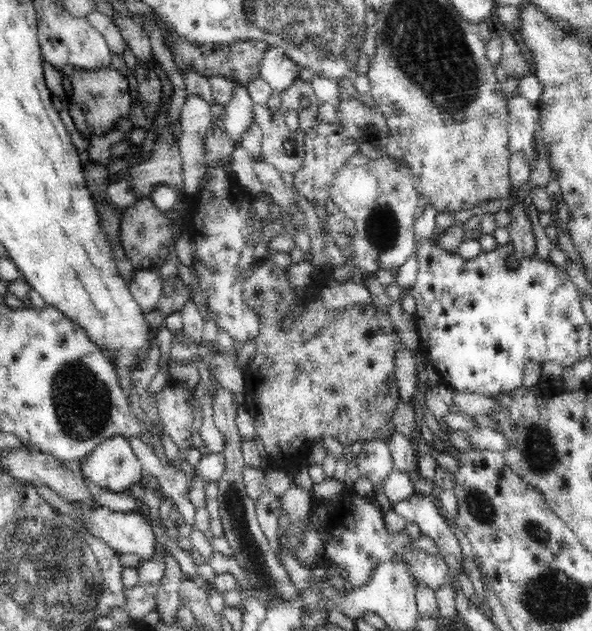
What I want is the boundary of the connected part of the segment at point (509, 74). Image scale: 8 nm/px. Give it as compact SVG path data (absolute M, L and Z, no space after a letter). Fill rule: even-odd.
M503 33L500 38L503 41L503 57L495 66L496 78L499 79L501 93L509 99L519 94L519 83L521 79L528 77L531 67L527 65L527 59L511 33Z

